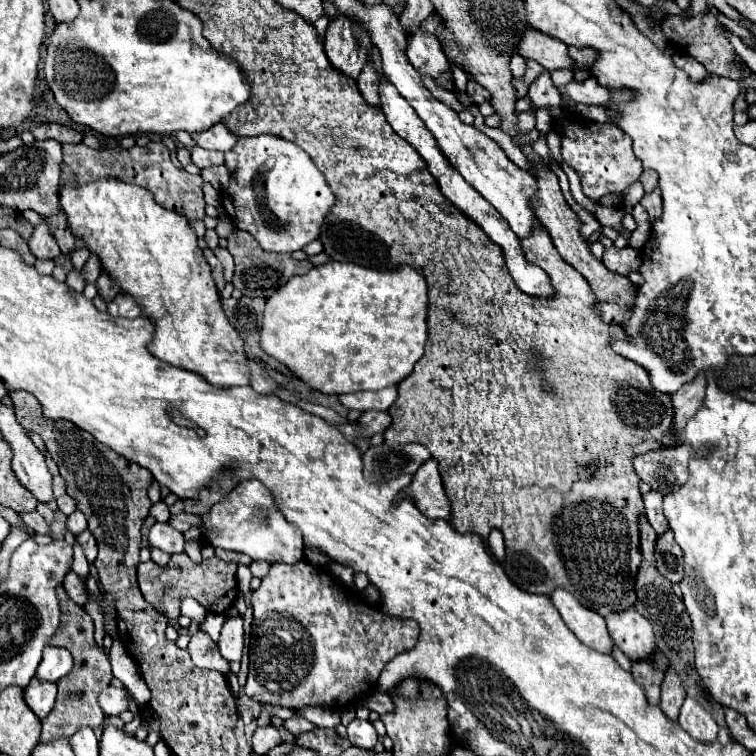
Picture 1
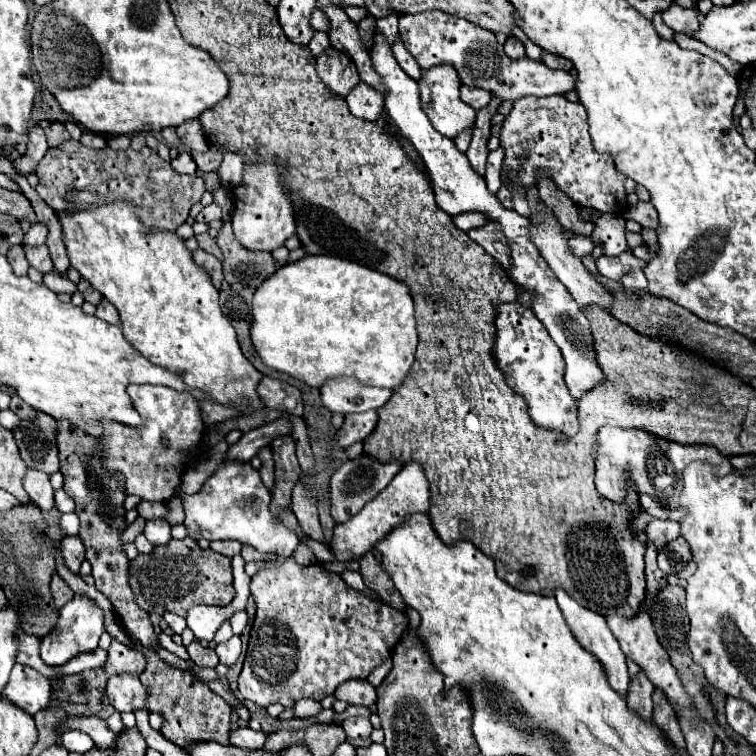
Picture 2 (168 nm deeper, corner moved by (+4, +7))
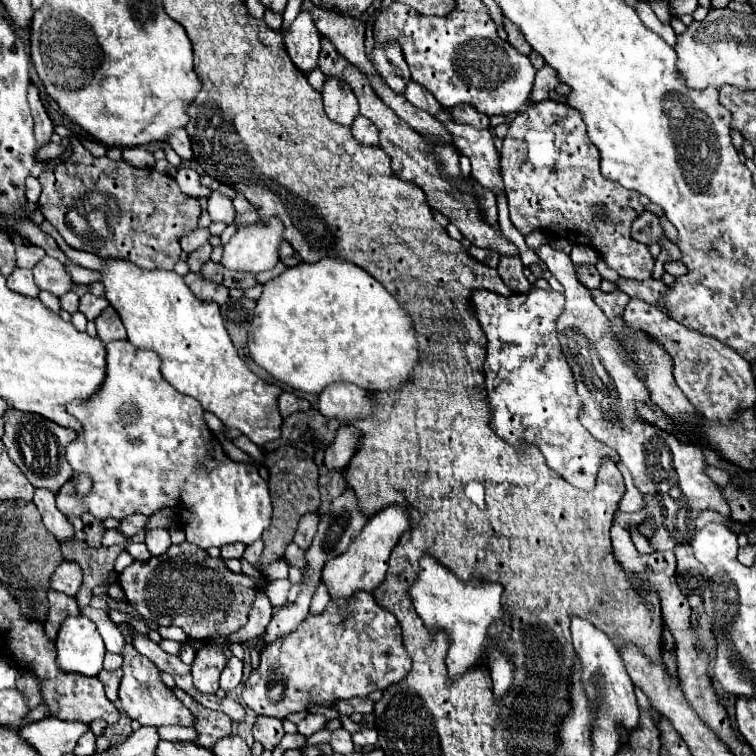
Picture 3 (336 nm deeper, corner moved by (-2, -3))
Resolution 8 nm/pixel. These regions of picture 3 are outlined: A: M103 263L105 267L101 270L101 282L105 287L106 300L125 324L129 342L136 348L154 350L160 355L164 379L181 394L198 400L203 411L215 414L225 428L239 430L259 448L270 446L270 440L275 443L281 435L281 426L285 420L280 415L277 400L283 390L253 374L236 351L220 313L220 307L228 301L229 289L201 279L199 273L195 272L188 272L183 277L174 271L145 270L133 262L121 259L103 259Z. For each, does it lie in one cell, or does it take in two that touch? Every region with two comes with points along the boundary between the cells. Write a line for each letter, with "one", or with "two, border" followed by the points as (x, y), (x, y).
A: two, border (184, 277), (185, 283), (200, 300), (213, 301), (219, 307)

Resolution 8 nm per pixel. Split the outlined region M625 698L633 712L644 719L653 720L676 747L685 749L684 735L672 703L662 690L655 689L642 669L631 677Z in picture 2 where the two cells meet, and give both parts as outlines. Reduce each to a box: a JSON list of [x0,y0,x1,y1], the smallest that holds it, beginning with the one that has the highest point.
[[625,669,655,719],[651,689,685,749]]

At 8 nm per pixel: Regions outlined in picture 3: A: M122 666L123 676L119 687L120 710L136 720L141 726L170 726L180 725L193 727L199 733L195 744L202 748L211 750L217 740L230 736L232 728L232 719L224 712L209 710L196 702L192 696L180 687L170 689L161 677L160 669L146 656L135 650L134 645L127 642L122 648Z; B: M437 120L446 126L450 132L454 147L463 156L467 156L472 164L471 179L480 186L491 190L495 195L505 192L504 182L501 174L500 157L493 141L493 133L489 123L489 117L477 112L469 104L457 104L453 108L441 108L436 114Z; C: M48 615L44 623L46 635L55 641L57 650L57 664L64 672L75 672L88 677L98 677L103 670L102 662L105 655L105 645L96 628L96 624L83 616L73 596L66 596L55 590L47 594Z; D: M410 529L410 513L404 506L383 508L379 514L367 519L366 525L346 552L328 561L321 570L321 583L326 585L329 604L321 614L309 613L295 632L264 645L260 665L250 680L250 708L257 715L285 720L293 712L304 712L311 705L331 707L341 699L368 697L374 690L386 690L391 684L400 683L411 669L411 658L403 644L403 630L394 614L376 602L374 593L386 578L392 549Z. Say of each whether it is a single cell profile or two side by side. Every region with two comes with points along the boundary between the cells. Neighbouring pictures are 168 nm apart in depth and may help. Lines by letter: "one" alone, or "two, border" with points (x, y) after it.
A: two, border (173, 689), (173, 693), (192, 713), (194, 718), (193, 726)
B: two, border (449, 109), (448, 115), (454, 121), (469, 124), (476, 128), (490, 129)
C: two, border (81, 613), (69, 616), (59, 626), (55, 640)
D: two, border (373, 594), (359, 590), (344, 608), (330, 601)

